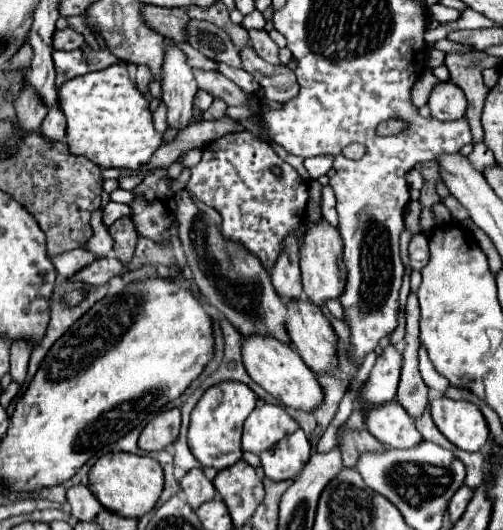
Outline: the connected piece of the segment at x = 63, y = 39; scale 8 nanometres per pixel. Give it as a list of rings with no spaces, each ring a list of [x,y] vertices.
[[[56,31],[54,33],[54,49],[60,51],[72,51],[72,49],[80,49],[80,45],[84,43],[84,37],[76,31]]]

